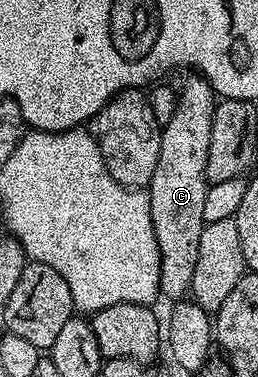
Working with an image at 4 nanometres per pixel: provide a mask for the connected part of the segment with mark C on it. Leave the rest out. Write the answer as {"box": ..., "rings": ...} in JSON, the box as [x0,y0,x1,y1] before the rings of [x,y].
{"box":[148,77,216,300],"rings":[[[193,77],[180,86],[172,120],[168,120],[161,127],[159,160],[148,185],[152,228],[156,232],[156,244],[160,248],[158,289],[163,295],[167,294],[170,300],[178,300],[191,293],[204,225],[204,196],[208,185],[208,140],[212,140],[212,116],[216,95],[205,78]]]}

